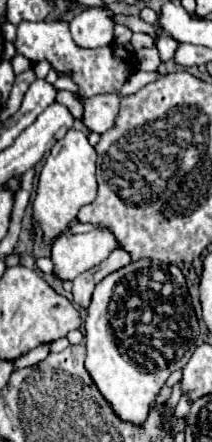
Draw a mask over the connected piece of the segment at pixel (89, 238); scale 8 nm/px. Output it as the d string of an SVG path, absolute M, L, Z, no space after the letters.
M75 222L53 240L51 260L55 264L55 276L73 280L103 262L117 246L115 236L105 226Z

